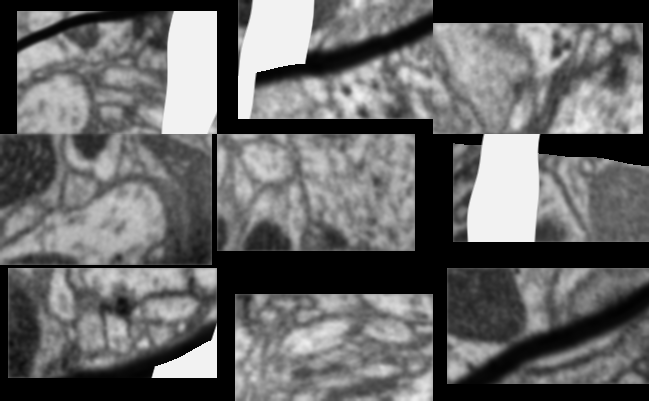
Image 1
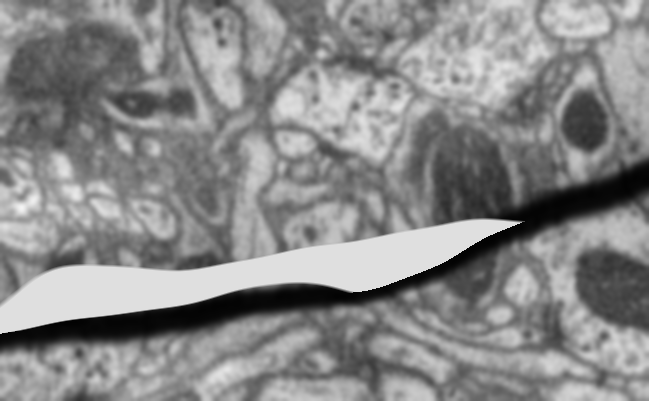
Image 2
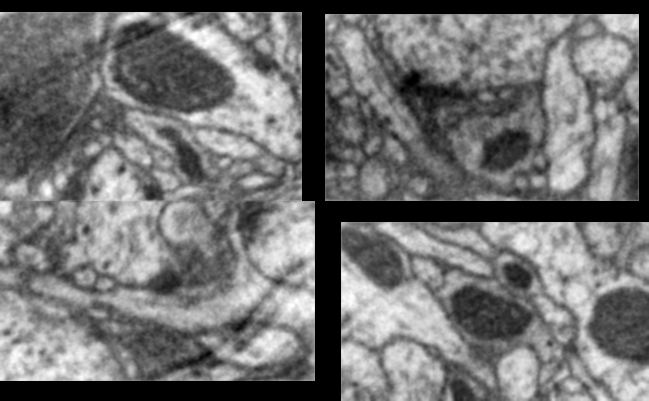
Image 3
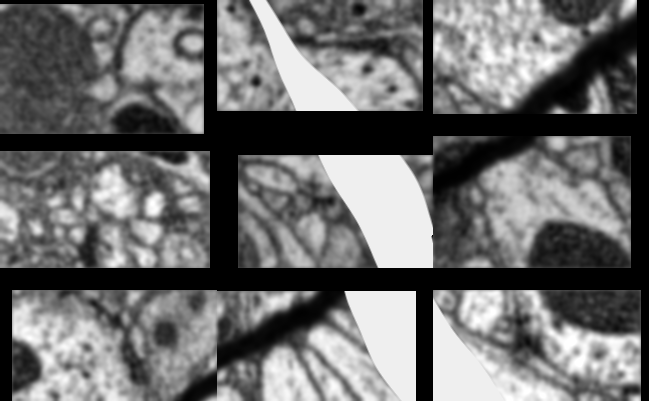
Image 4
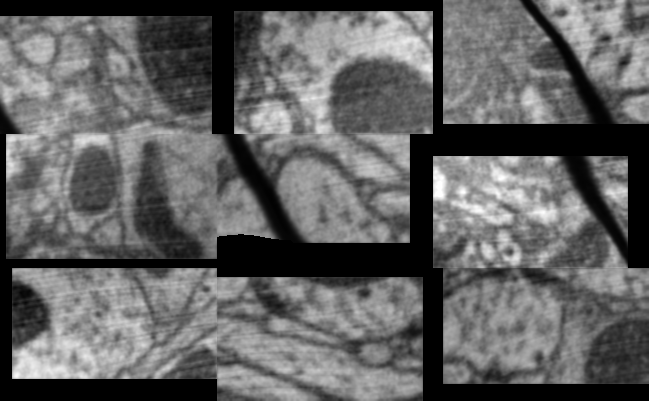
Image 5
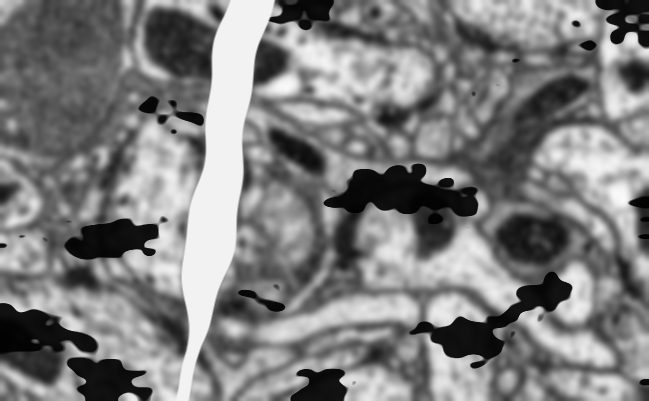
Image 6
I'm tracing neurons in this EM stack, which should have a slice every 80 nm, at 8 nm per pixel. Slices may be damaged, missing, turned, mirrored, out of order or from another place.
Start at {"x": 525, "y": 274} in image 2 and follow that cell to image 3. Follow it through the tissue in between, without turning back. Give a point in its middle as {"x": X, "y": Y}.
{"x": 518, "y": 372}

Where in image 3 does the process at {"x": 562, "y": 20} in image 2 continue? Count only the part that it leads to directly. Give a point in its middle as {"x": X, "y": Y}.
{"x": 603, "y": 59}

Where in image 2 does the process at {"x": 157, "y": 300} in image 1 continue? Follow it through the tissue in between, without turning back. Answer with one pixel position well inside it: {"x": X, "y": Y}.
{"x": 295, "y": 144}

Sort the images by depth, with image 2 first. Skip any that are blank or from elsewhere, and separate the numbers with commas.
2, 5, 4, 1, 6, 3

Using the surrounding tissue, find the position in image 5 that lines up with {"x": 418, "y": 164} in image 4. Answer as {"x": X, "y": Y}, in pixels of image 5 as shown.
{"x": 537, "y": 363}

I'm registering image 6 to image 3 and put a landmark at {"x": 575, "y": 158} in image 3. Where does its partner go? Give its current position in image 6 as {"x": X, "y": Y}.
{"x": 632, "y": 94}

